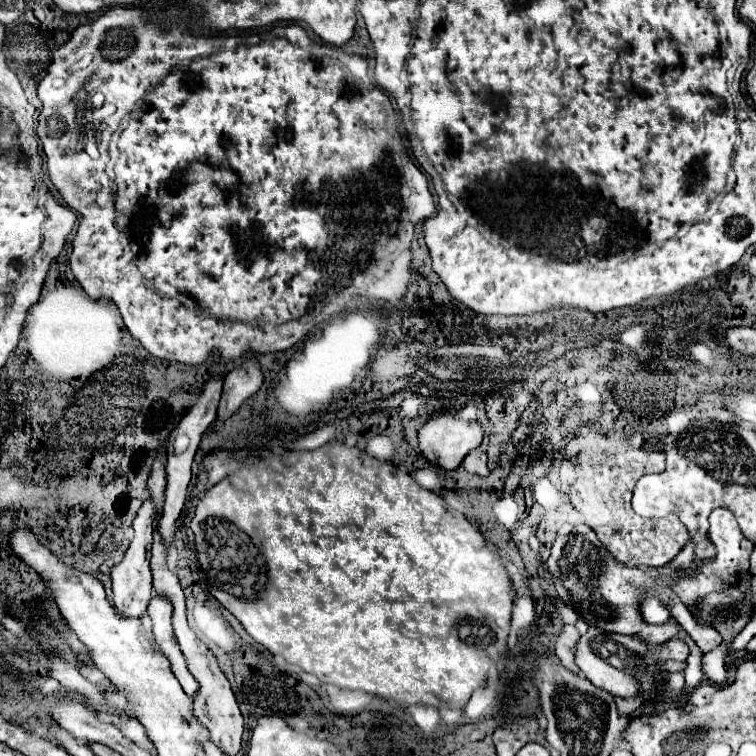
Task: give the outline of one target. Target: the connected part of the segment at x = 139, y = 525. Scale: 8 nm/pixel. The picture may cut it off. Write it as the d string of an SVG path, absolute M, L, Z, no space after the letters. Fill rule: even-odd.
M146 499L142 503L142 507L138 509L138 515L132 523L134 527L134 539L122 559L120 565L116 565L112 569L112 591L114 591L114 607L120 615L128 615L128 617L140 617L142 613L146 613L146 605L148 599L152 597L152 571L150 571L150 549L152 549L152 521L156 519L156 507L152 503L152 499Z

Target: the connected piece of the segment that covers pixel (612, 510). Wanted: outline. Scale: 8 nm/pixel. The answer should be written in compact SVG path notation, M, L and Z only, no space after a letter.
M588 431L584 435L566 439L566 451L568 457L572 457L578 463L578 483L574 485L574 493L570 495L572 505L584 515L586 523L592 527L592 531L598 535L602 545L614 555L616 561L624 565L634 565L634 567L660 567L672 561L688 543L688 529L680 523L678 517L664 517L664 519L644 519L640 515L634 515L634 509L630 505L632 489L636 481L646 475L646 473L662 473L666 467L664 453L660 451L646 451L646 449L636 449L630 447L626 441L624 431L614 431L614 433L596 433Z

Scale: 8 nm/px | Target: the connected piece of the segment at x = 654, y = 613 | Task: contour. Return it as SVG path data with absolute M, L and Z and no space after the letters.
M646 599L640 607L642 611L642 617L648 621L648 623L654 623L654 625L660 625L660 623L666 623L668 621L668 609L662 607L660 601L656 599Z

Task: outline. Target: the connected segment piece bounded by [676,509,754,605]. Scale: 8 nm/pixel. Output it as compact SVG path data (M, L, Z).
M714 509L710 513L710 537L712 543L716 545L717 555L706 563L704 569L700 569L696 575L688 575L688 577L678 577L678 585L682 587L682 603L684 605L694 605L696 597L703 597L713 591L726 591L728 595L736 597L736 599L752 599L750 571L750 553L754 549L752 541L744 539L734 515L728 509Z

